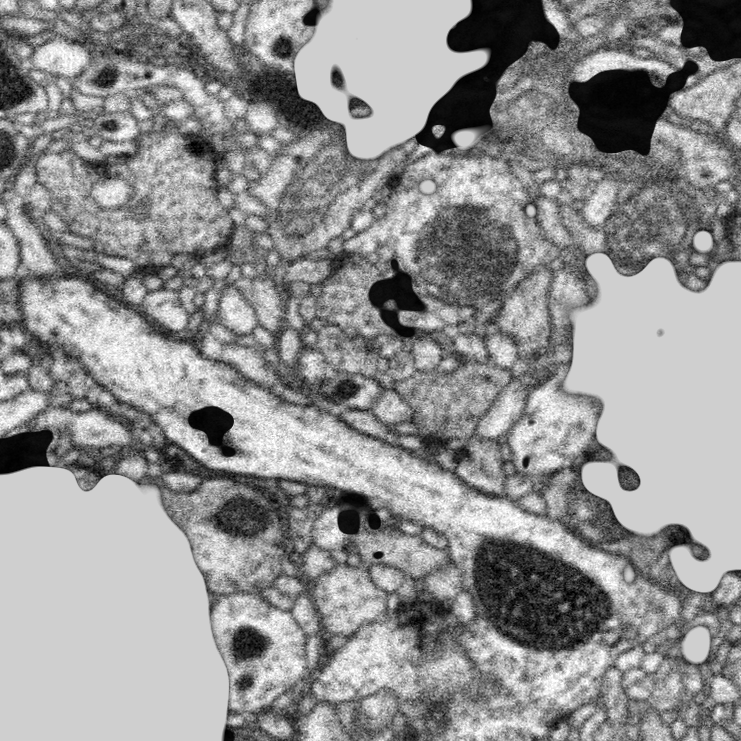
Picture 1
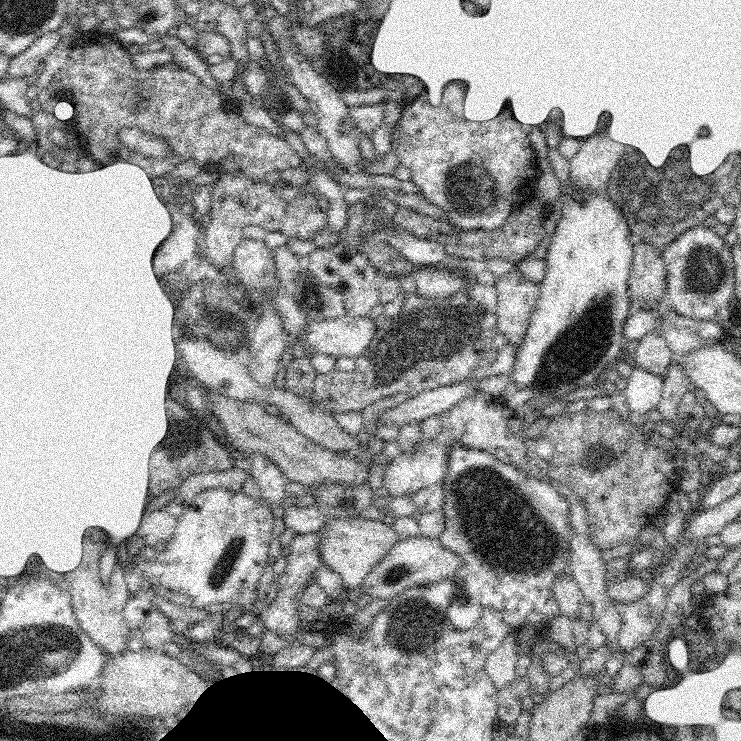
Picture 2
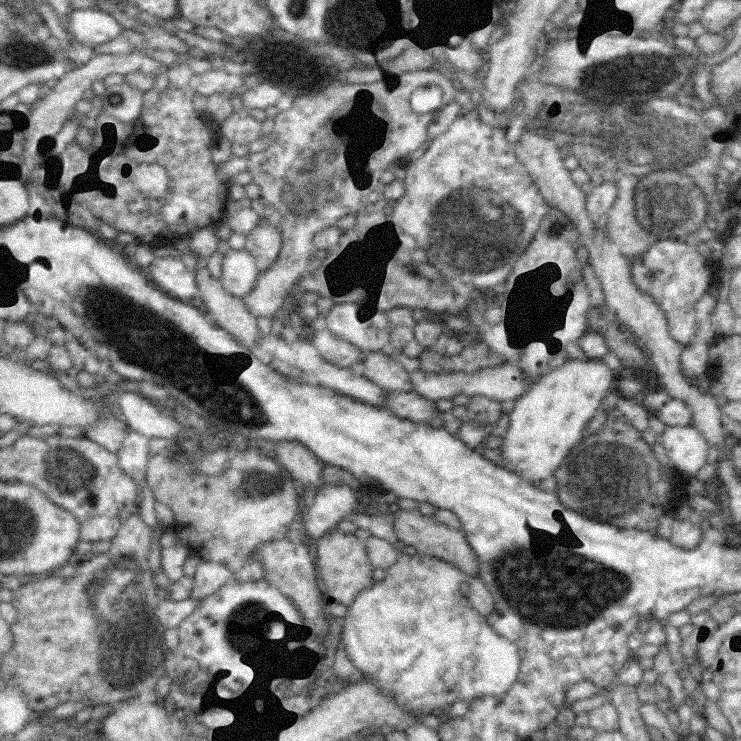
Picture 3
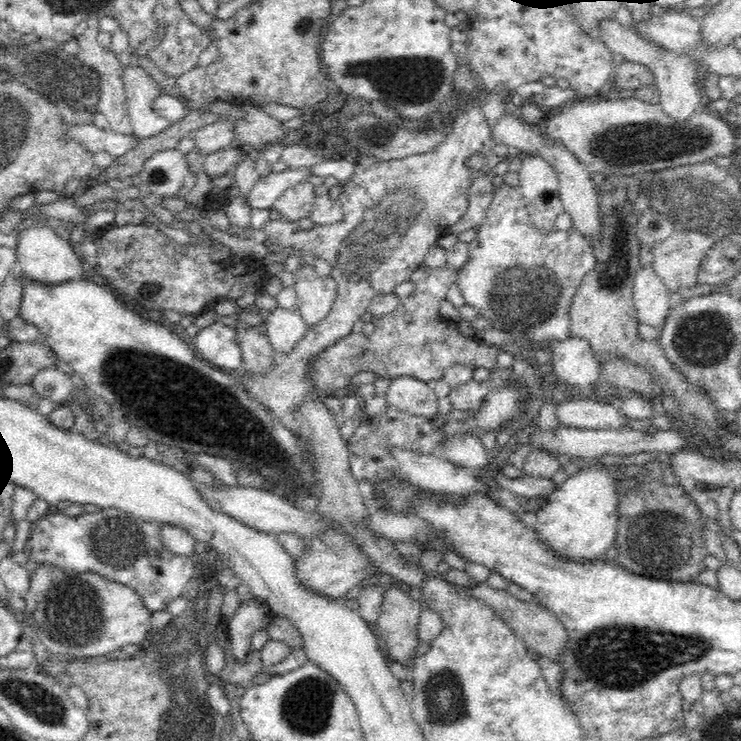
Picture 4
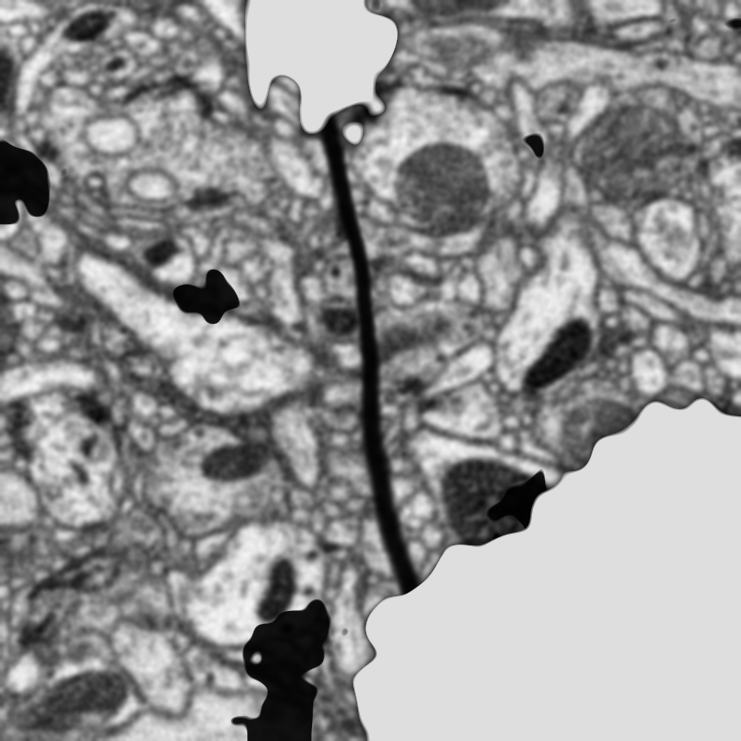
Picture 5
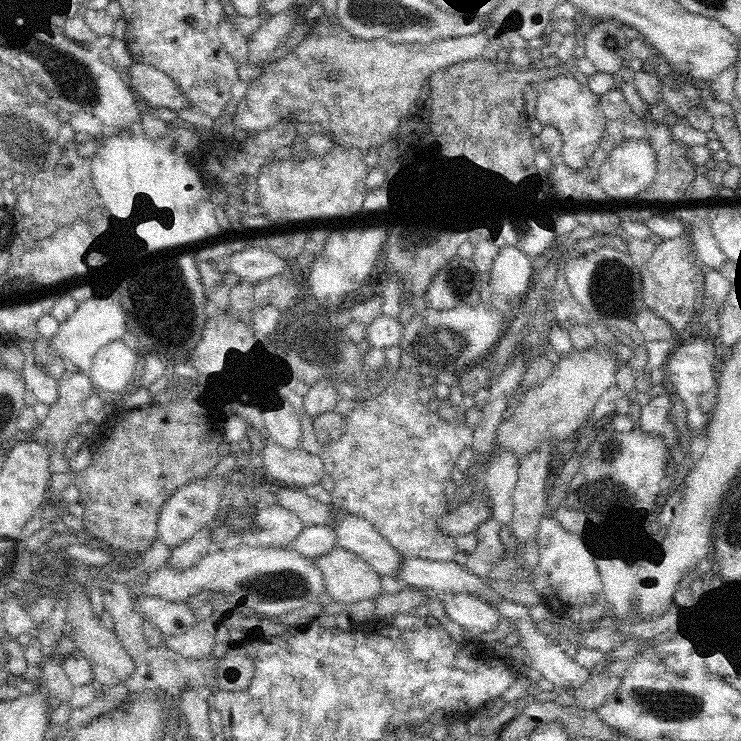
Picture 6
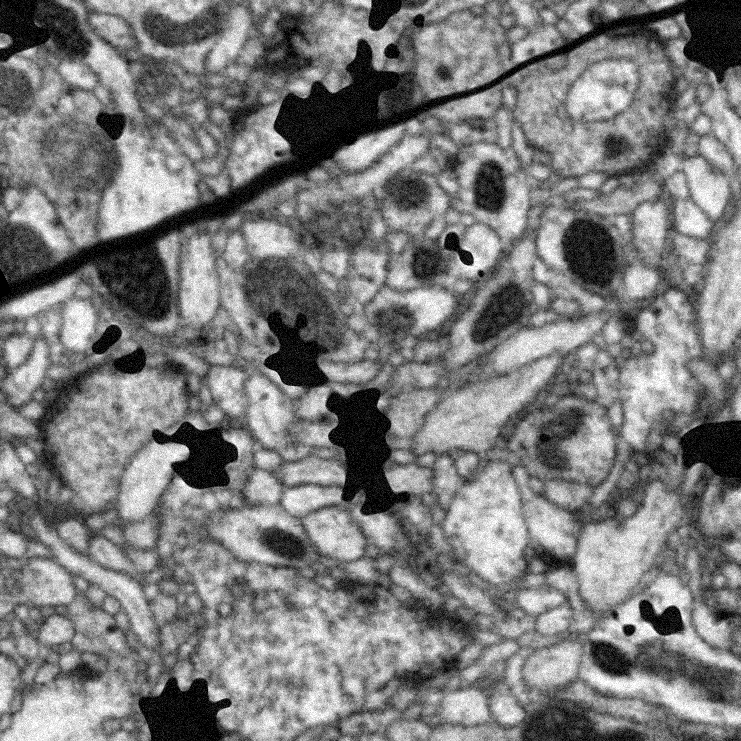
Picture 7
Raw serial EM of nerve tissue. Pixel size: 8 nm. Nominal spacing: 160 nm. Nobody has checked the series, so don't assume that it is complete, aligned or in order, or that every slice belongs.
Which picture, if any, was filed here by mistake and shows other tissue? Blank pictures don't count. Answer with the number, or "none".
none

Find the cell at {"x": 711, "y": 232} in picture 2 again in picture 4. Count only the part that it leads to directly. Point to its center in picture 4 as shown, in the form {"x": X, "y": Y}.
{"x": 707, "y": 339}

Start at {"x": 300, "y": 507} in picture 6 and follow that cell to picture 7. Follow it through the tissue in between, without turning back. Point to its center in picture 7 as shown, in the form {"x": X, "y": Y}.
{"x": 409, "y": 479}

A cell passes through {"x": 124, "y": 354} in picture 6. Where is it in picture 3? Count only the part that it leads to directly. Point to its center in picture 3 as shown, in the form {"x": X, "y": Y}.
{"x": 687, "y": 450}

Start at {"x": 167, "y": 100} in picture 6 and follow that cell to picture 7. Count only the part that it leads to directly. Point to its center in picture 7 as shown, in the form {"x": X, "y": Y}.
{"x": 118, "y": 33}

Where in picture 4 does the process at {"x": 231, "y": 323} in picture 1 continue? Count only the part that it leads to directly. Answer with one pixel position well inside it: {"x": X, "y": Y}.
{"x": 285, "y": 328}

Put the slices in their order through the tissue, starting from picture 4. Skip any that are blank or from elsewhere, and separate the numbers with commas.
4, 3, 1, 5, 2, 7, 6

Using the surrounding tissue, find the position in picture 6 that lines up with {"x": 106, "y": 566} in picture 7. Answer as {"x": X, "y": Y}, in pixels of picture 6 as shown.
{"x": 130, "y": 616}

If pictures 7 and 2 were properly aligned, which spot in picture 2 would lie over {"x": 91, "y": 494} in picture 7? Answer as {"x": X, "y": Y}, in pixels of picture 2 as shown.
{"x": 611, "y": 532}

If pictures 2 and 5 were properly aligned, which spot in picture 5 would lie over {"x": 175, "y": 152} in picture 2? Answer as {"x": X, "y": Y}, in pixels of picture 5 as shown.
{"x": 163, "y": 181}

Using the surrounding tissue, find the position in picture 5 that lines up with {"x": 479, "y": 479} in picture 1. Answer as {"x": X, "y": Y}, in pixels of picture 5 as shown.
{"x": 461, "y": 417}

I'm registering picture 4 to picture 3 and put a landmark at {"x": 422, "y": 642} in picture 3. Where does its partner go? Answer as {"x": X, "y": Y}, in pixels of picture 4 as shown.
{"x": 476, "y": 706}

